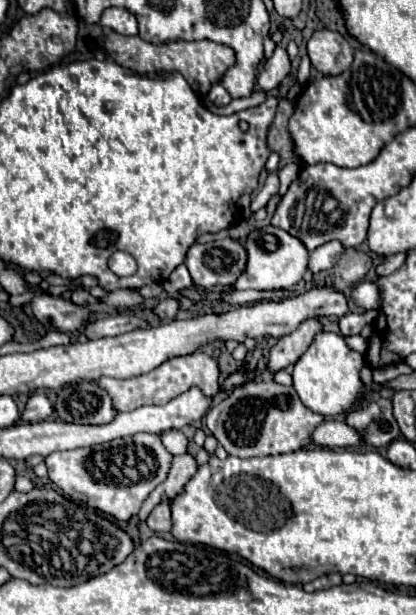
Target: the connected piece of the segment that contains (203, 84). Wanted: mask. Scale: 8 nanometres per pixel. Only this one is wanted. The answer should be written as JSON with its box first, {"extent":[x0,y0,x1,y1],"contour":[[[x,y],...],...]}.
{"extent":[104,32,234,96],"contour":[[[108,32],[104,36],[104,48],[108,56],[118,62],[122,68],[134,70],[136,74],[152,74],[152,72],[180,72],[186,82],[190,82],[190,88],[198,96],[206,96],[210,86],[214,82],[220,82],[222,74],[234,64],[234,52],[228,46],[202,40],[202,42],[186,42],[186,40],[174,40],[164,44],[150,44],[142,40],[140,36],[122,36],[118,32]]]}

